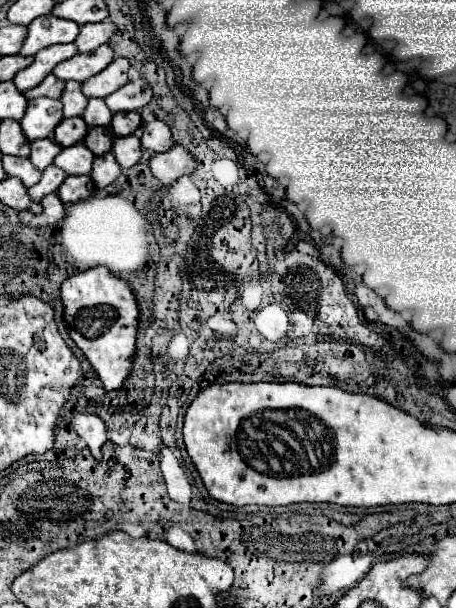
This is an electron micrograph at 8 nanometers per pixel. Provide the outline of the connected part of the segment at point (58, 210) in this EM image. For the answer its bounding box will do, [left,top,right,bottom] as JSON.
[20,193,64,227]

